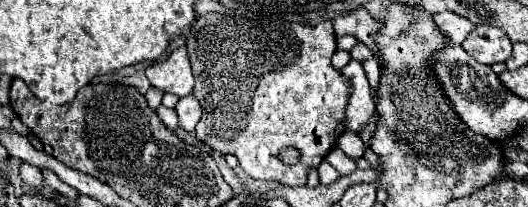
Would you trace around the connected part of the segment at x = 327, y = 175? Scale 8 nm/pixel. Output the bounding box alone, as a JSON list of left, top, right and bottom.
[318,159,340,183]

